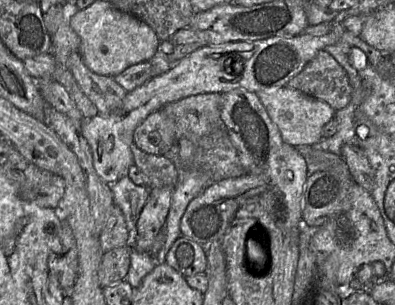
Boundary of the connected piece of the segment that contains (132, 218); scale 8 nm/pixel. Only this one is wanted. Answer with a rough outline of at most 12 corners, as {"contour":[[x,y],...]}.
{"contour":[[125,175],[111,184],[132,237],[151,190]]}

